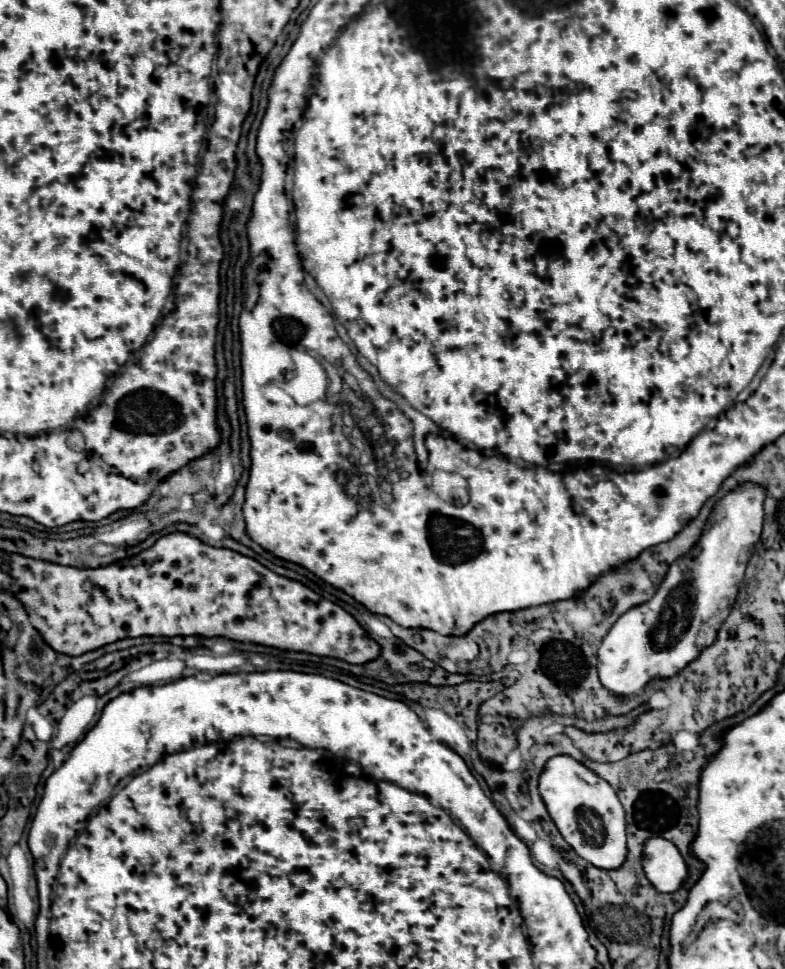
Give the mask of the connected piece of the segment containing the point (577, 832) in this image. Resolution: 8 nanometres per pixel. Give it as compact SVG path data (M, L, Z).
M558 754L544 764L538 778L538 790L558 832L580 858L604 870L614 870L626 860L624 808L606 780L572 756Z

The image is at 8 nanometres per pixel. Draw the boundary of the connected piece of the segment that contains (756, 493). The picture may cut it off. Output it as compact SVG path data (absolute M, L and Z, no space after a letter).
M740 484L740 488L730 490L716 506L712 516L708 518L708 524L704 526L704 532L700 540L684 554L682 558L674 560L662 580L662 584L656 590L656 596L652 600L630 608L620 620L610 628L606 638L602 640L598 648L598 674L600 682L616 692L616 694L636 694L644 688L644 684L650 678L662 676L670 678L678 674L688 662L692 662L706 646L710 646L716 638L718 628L730 614L730 608L738 594L738 584L744 578L746 564L752 554L752 546L760 538L762 522L764 522L764 488L760 484Z

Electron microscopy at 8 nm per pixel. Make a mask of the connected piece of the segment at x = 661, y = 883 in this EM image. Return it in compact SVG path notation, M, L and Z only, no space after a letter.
M658 836L644 842L642 868L658 892L676 892L688 876L688 868L678 848Z

